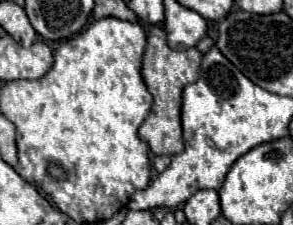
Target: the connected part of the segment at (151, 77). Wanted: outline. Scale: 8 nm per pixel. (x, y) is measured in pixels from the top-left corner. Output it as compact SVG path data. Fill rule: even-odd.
M153 27L147 37L147 47L143 53L141 75L147 85L147 91L153 95L153 107L149 117L139 127L139 139L143 139L151 153L155 155L175 155L183 151L181 139L181 91L185 85L195 83L199 79L199 63L201 53L191 47L185 51L173 51L165 43L165 31L161 27Z

